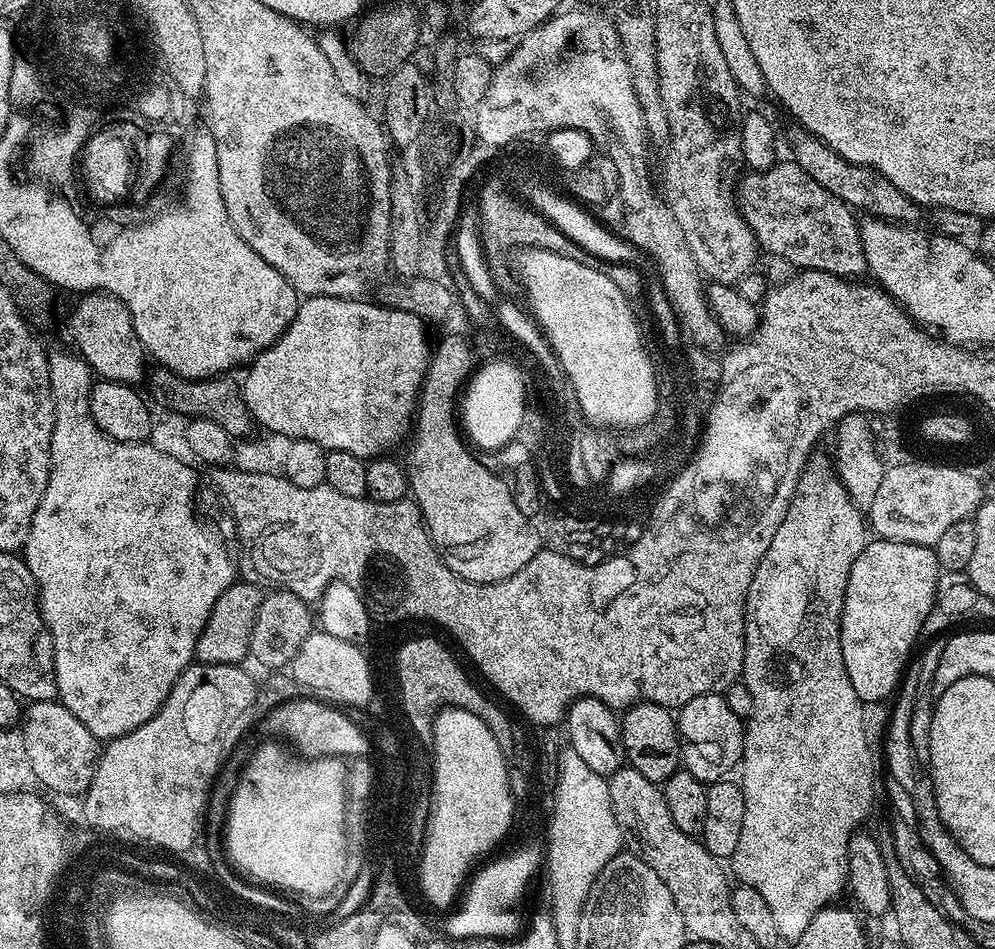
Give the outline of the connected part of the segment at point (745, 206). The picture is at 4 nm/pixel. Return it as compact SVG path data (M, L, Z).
M782 160L768 169L745 171L736 190L736 202L757 245L770 255L793 264L793 269L813 268L845 278L860 278L868 272L855 211L819 185L795 161Z

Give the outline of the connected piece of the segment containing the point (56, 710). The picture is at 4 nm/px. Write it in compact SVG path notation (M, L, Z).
M59 699L31 701L23 709L19 728L19 739L23 743L24 752L29 756L30 763L44 788L48 787L52 792L61 792L64 796L77 795L76 797L88 791L96 769L96 761L100 759L102 744L94 734L90 734L90 730L86 730L86 726L82 726L82 722L78 722L78 718L74 718L74 714L70 714L70 710L66 710L66 706L60 703Z

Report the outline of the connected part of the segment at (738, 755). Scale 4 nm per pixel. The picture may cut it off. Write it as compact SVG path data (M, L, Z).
M707 692L698 694L698 698L690 698L678 709L678 727L680 729L680 754L683 767L694 778L698 778L705 786L713 784L715 780L723 780L729 775L728 772L741 763L744 754L744 733L746 731L745 721L724 701L725 697L718 692Z

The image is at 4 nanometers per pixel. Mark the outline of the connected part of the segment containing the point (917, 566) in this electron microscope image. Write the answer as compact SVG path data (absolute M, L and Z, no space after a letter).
M879 538L873 539L873 541L873 544L872 541L865 543L862 554L858 554L858 558L854 558L854 566L850 566L850 578L846 582L846 598L844 599L844 609L842 610L842 618L840 619L842 662L846 662L846 674L850 674L850 683L854 686L855 692L858 693L858 698L868 706L878 703L879 700L886 699L888 695L891 697L899 689L902 677L906 672L904 663L907 662L908 655L911 654L912 647L916 644L916 639L921 639L924 631L924 623L936 601L936 583L940 580L940 573L942 571L940 563L936 560L936 553L931 547L922 544L903 544L902 542Z

